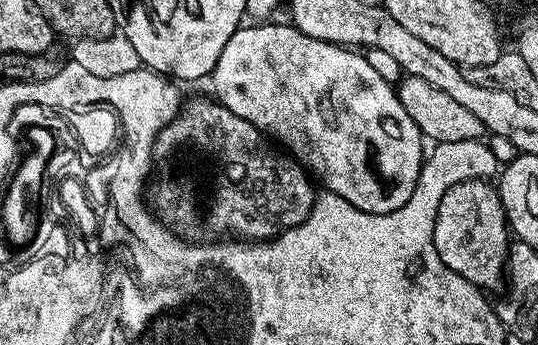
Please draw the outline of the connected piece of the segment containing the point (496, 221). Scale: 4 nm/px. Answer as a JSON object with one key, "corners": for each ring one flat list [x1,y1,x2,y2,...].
{"corners":[[471,179,446,189,442,201,438,201,432,238,434,249,438,249,438,257,442,257,445,268,485,292,505,282,510,246,508,217,500,200,500,192,490,184,488,179]]}

